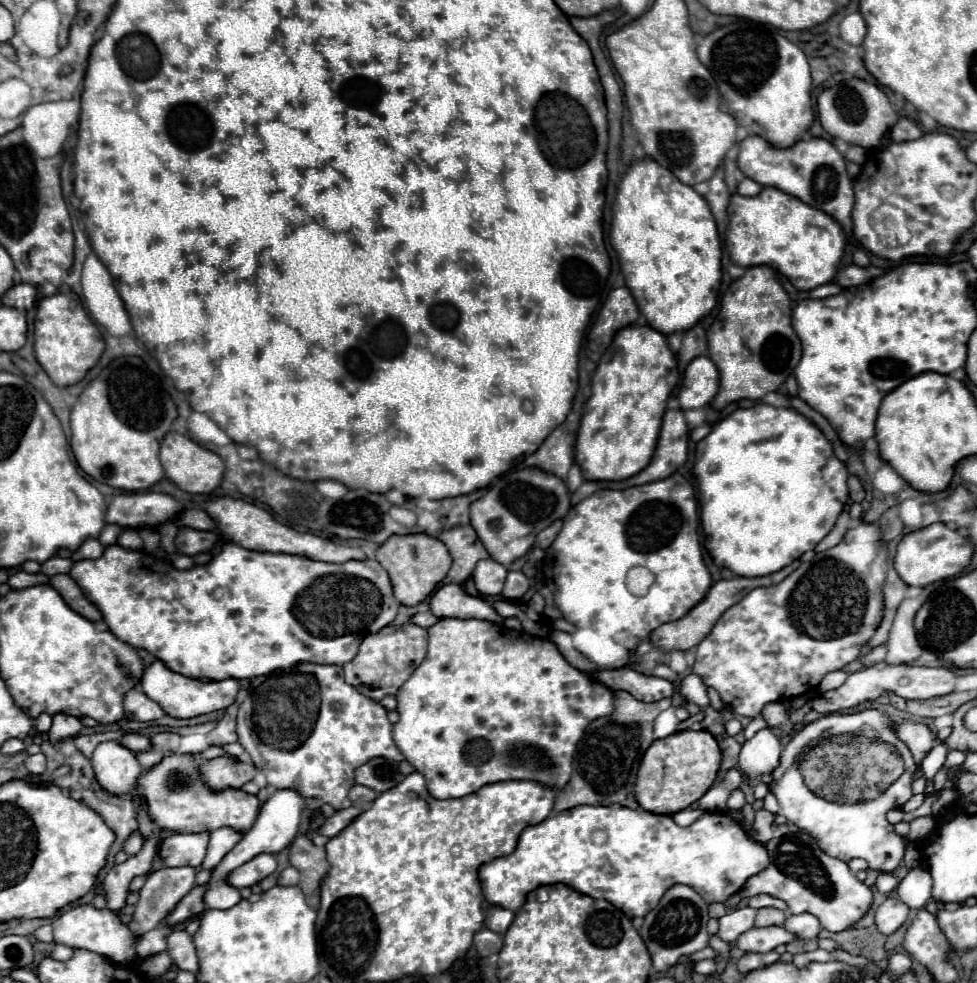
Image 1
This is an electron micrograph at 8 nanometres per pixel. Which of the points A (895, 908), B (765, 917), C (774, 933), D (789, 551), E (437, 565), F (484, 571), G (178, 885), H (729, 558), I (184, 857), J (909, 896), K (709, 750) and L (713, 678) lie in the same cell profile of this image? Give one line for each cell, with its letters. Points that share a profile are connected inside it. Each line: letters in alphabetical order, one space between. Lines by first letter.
A
B
C
D H
E
F
G
I
J
K
L

